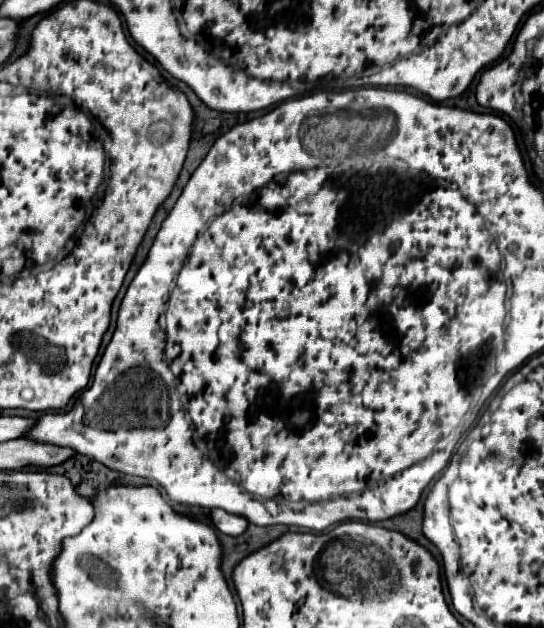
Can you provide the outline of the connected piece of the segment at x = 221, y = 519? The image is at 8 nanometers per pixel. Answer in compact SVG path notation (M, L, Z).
M213 509L211 511L211 521L225 535L241 535L247 529L247 525L249 525L249 521L245 517L227 513L223 509Z

